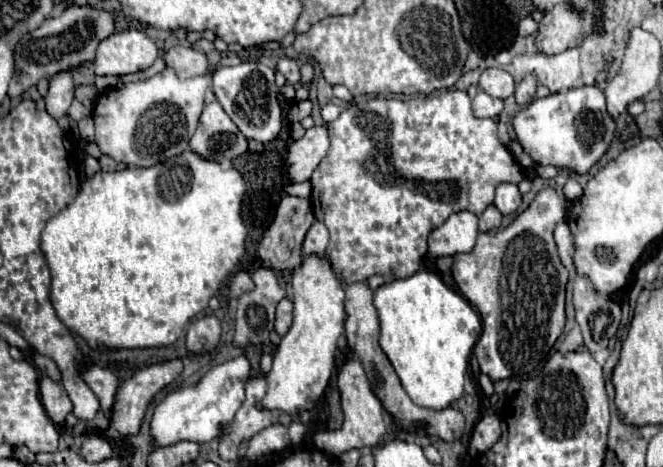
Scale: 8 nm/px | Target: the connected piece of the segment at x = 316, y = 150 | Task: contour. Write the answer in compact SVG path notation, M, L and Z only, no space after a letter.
M327 126L309 128L303 138L295 140L287 150L287 176L291 182L307 182L319 160L327 154L329 136Z

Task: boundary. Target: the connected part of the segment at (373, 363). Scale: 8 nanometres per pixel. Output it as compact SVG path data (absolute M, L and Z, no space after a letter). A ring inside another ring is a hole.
M355 282L347 286L347 324L345 324L345 334L347 334L347 342L353 350L353 354L361 360L365 372L367 372L367 380L371 384L373 394L381 400L385 412L395 418L395 426L399 426L401 430L409 432L409 434L417 434L417 436L437 436L445 442L453 442L459 440L465 428L465 418L463 414L455 408L455 406L447 406L443 410L431 410L431 408L421 408L417 404L411 402L411 398L407 396L407 392L403 390L389 358L385 356L385 352L379 346L379 318L377 318L377 310L373 306L373 290L367 288L365 282Z

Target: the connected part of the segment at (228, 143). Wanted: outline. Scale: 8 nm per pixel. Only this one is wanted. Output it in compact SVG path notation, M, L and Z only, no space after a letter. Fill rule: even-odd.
M211 102L203 108L197 132L189 146L205 160L223 162L247 152L247 138L239 132L239 128L235 128L223 108L219 108L217 102Z

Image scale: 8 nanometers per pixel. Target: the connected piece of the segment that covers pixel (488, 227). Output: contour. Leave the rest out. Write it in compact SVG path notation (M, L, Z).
M489 206L481 216L479 216L479 224L483 232L491 232L497 230L501 226L501 212L495 206Z

